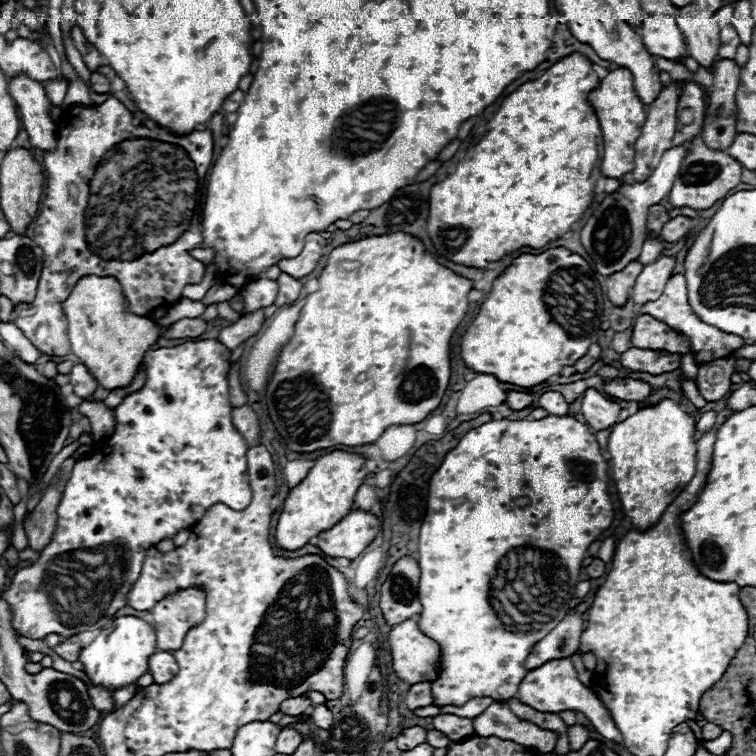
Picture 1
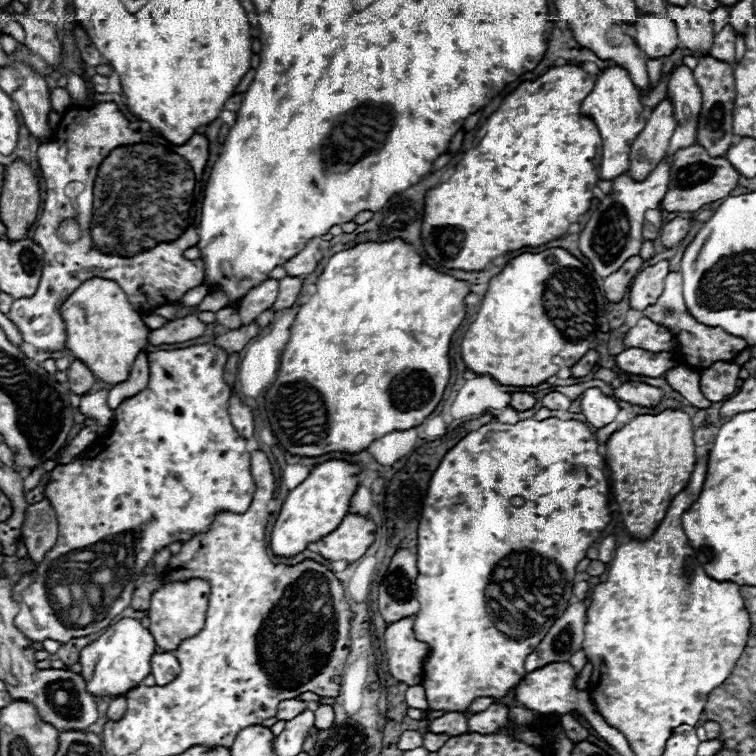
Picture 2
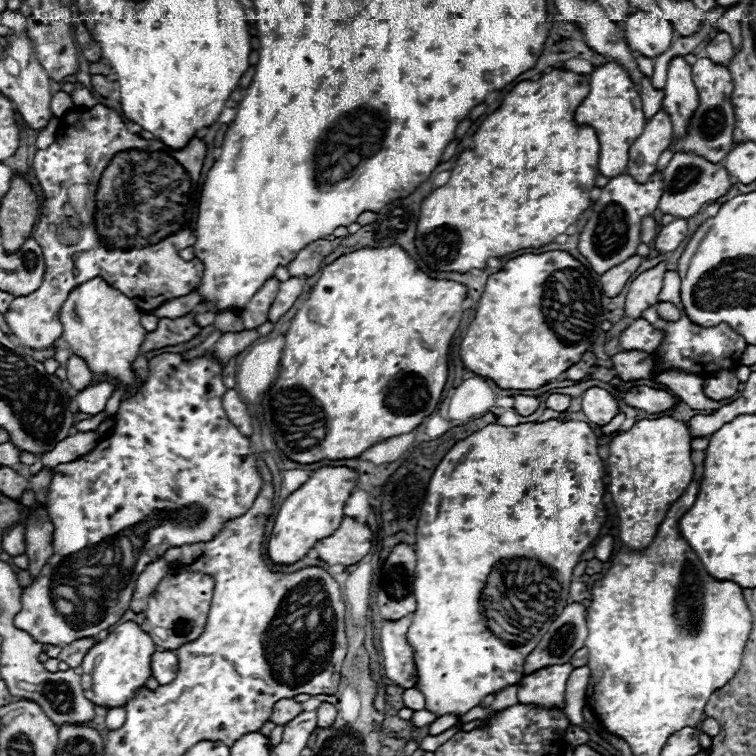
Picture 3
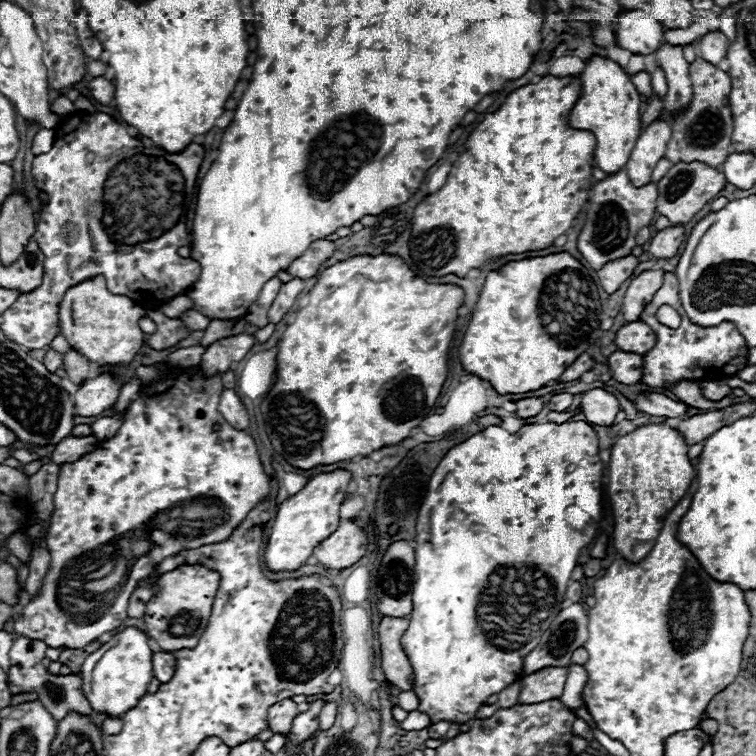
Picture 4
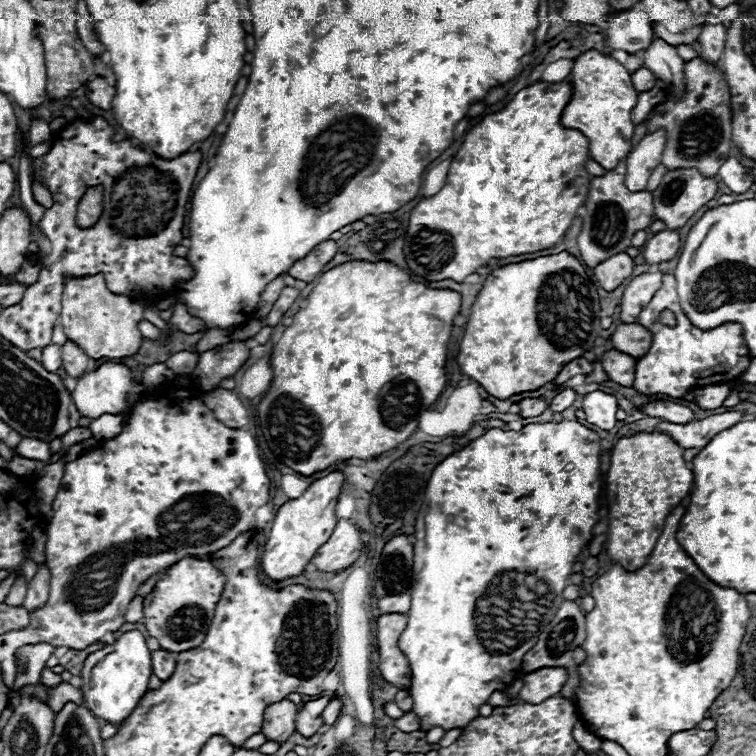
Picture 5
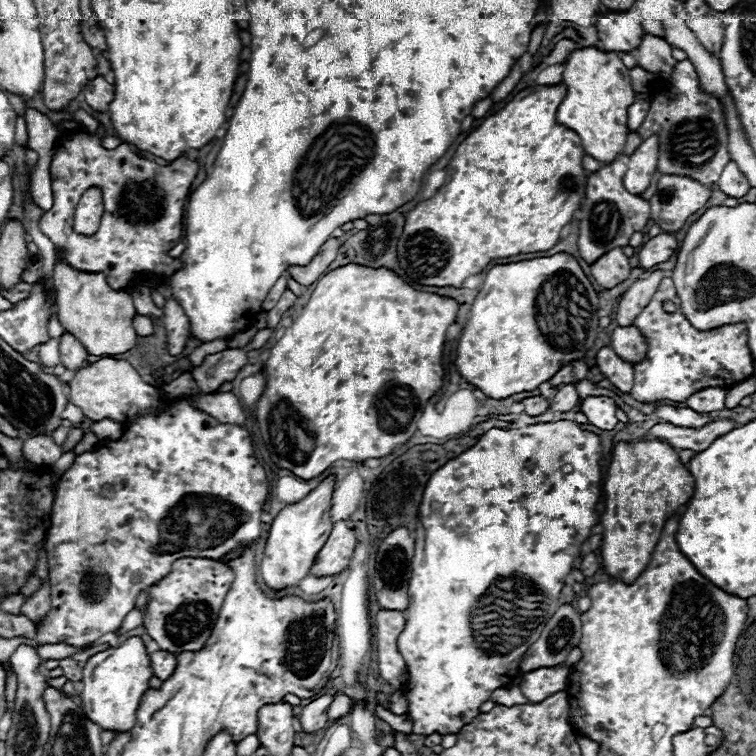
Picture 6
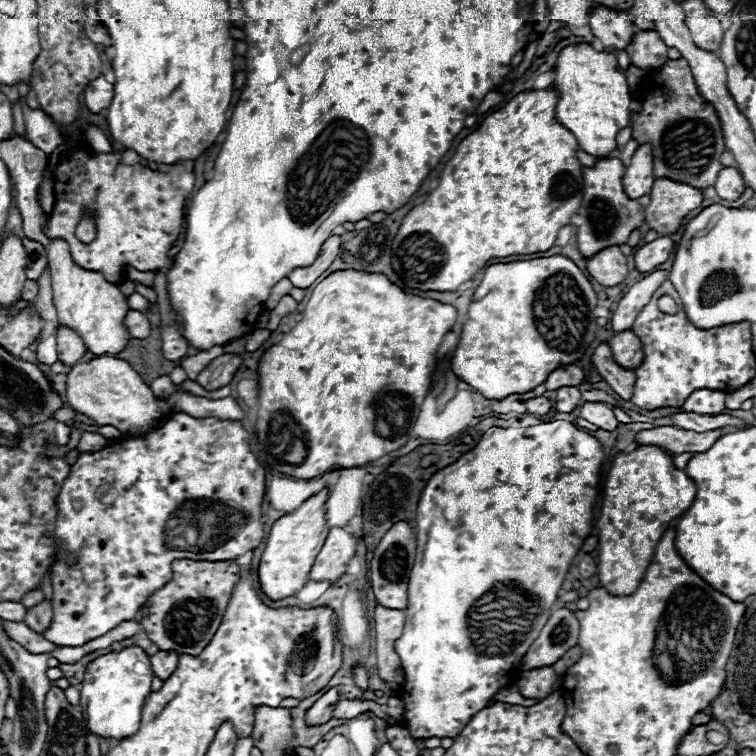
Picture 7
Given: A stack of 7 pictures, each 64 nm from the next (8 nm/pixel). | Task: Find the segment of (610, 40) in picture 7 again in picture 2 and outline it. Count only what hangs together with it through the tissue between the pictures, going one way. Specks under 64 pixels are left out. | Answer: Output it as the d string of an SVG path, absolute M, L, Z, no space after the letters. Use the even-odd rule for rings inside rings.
M640 16L632 28L636 46L650 58L668 56L678 46L678 32L668 16Z

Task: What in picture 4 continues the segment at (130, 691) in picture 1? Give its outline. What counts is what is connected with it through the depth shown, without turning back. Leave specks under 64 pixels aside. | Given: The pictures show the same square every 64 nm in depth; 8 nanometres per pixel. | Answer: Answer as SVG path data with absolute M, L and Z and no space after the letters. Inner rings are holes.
M108 716L104 720L104 724L102 724L102 734L104 736L110 736L110 734L118 734L118 730L122 730L122 720Z

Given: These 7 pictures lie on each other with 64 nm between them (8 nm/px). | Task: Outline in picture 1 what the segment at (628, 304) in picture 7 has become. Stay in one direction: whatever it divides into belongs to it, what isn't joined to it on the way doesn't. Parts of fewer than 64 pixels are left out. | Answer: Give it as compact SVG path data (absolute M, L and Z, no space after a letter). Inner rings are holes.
M662 256L652 264L646 264L644 270L640 272L640 276L634 282L632 288L632 302L642 306L646 302L654 302L660 298L668 278L672 276L672 268L674 268L674 256Z

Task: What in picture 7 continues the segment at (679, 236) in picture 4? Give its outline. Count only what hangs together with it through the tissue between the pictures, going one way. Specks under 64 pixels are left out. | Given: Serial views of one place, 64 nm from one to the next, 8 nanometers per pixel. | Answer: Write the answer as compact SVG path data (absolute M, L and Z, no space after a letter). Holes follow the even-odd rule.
M660 236L654 242L644 244L634 252L634 264L638 272L650 272L658 264L666 262L674 250L674 242L668 236Z

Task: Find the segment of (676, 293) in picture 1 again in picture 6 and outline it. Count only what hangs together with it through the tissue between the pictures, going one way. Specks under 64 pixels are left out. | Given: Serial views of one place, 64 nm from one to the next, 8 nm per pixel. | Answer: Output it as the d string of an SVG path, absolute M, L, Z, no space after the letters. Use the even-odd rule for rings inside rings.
M664 278L652 296L650 304L638 314L634 326L646 338L648 352L640 364L634 364L634 386L630 396L642 404L664 400L686 402L702 388L732 388L754 374L754 356L748 348L748 332L742 322L726 324L712 330L696 330L686 320L682 310L668 314L662 310L662 300L680 304L672 278Z

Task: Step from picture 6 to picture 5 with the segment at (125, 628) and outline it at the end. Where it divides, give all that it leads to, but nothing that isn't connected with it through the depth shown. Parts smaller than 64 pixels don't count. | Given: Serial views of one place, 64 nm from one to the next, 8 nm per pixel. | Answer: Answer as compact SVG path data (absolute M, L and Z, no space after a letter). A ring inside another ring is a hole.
M136 596L136 598L130 602L128 612L126 612L126 622L140 622L140 620L144 618L144 612L142 612L144 604L142 604L142 602L144 602L144 600L142 600L140 596Z

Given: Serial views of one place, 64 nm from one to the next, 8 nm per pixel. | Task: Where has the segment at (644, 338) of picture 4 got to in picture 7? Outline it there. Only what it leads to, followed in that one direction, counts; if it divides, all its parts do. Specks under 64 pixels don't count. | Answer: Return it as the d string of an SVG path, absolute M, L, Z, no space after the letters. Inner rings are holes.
M626 330L626 332L620 332L620 334L614 334L610 338L610 350L614 354L614 360L626 368L626 370L636 370L642 360L644 360L644 350L642 350L642 342L640 338L632 332L632 330Z

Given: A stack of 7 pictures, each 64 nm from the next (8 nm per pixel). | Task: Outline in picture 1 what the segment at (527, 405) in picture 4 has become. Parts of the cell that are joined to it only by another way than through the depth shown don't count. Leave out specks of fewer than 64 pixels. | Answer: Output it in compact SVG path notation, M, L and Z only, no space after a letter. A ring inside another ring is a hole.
M508 392L508 398L506 398L506 406L512 410L524 410L532 402L534 402L534 398L530 394L524 394L524 392Z

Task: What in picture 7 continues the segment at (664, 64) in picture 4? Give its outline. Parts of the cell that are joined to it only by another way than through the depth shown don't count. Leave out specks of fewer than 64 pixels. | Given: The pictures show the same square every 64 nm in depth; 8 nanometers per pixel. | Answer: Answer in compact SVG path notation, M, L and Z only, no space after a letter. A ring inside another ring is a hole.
M638 30L628 46L632 66L640 70L656 70L668 60L668 46L654 30Z

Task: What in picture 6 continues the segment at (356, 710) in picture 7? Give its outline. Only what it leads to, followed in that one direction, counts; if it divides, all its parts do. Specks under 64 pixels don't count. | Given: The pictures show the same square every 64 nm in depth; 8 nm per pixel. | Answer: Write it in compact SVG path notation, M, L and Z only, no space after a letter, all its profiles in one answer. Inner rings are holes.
M336 694L332 704L330 704L330 708L328 708L328 718L330 720L338 720L338 718L346 716L352 710L354 710L354 700L344 696L344 694ZM376 704L374 712L376 712L378 718L382 718L384 722L388 722L394 730L398 730L398 732L406 732L406 734L412 732L412 720L410 720L406 714L402 714L402 716L394 716L394 714L390 714L390 712L388 712L384 706L380 706L380 704Z

